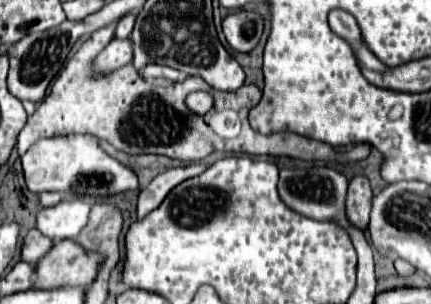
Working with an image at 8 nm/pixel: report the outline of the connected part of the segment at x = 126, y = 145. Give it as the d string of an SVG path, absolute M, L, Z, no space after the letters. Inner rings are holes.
M116 24L104 26L96 30L82 48L72 56L66 68L60 72L56 82L52 84L48 96L40 102L36 112L28 116L26 126L18 134L18 154L22 156L34 142L52 136L64 134L90 134L100 140L108 140L114 148L126 154L162 154L168 158L178 158L182 162L200 162L214 150L222 152L244 152L244 154L270 154L270 156L290 156L302 160L338 160L338 162L356 162L368 156L368 146L356 144L354 148L336 154L328 144L318 140L298 136L294 132L274 132L274 134L258 134L248 124L248 112L260 100L260 90L256 86L242 86L236 92L216 92L202 78L190 76L184 82L176 82L174 86L162 88L154 86L134 70L132 64L122 66L116 72L110 72L102 78L94 78L90 74L90 64L98 56L98 52L114 38ZM204 90L214 96L214 108L232 108L240 112L242 132L240 136L226 140L212 132L208 118L194 114L186 106L186 96L190 92Z

